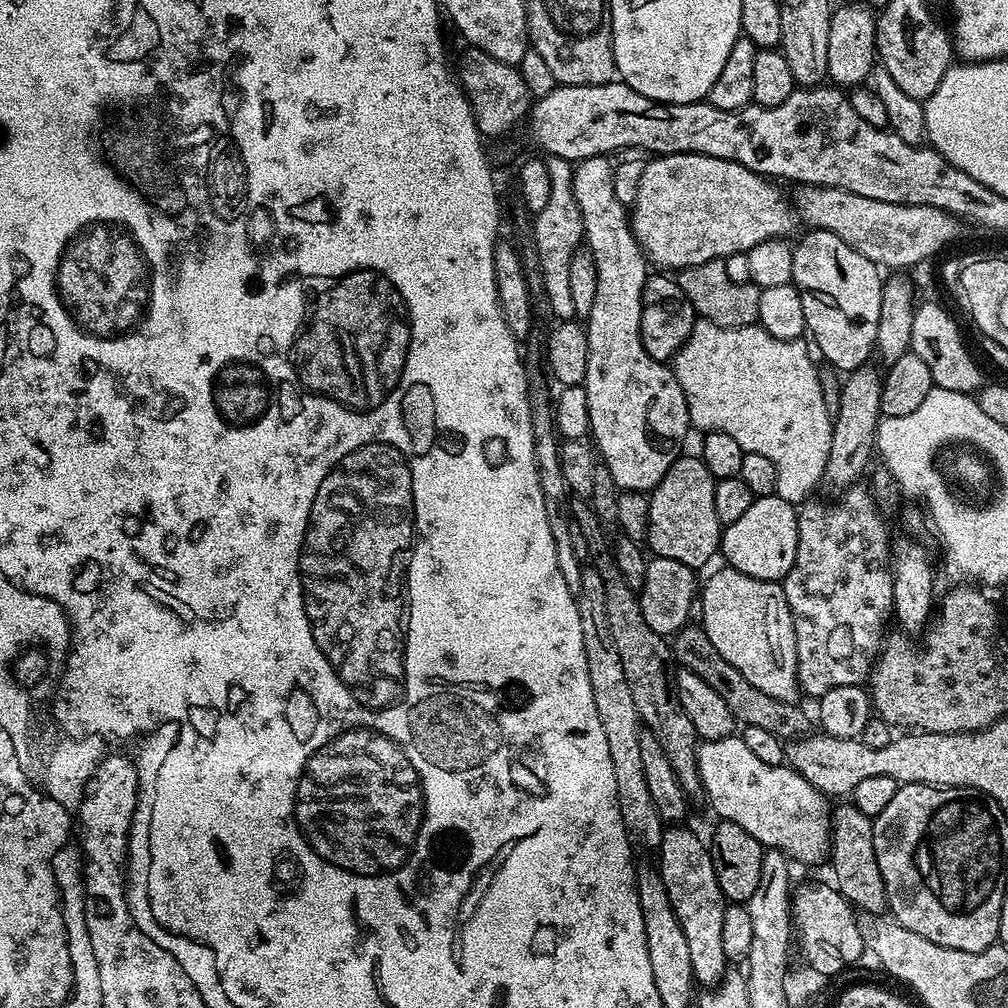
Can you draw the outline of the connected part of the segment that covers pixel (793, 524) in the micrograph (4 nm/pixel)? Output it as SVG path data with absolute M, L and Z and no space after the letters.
M757 496L746 514L738 518L738 522L730 522L721 531L719 555L724 556L723 563L742 574L750 574L750 578L759 580L783 581L784 575L794 566L794 554L798 554L798 518L797 505L786 502L781 496Z

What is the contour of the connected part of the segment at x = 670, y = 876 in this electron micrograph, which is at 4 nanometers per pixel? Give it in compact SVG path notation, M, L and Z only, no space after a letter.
M684 826L664 828L664 837L660 839L658 849L658 871L666 886L670 906L674 906L674 914L682 926L682 934L686 934L693 981L697 985L715 986L724 979L729 967L726 954L722 951L722 914L726 901L718 886L712 854L705 841L703 844L690 829L680 827Z

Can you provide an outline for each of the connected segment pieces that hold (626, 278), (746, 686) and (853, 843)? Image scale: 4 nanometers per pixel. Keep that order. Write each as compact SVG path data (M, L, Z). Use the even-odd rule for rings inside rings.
M591 156L573 167L574 198L578 198L578 210L582 210L584 244L594 254L594 266L598 266L598 295L586 317L590 358L586 362L586 406L590 410L590 436L596 439L595 451L610 470L616 487L626 492L651 493L662 482L666 470L682 455L680 448L690 433L688 403L678 386L678 378L663 360L650 358L646 346L642 346L642 290L650 275L650 261L632 232L629 209L624 208L612 181L614 164L608 156Z
M686 626L676 633L670 644L670 652L673 657L676 655L679 667L683 671L698 674L698 678L702 678L706 686L714 686L714 690L718 690L722 702L730 706L737 725L744 728L759 726L762 730L770 730L785 742L799 738L809 731L808 716L800 709L799 703L778 702L770 698L770 694L762 694L762 690L750 686L750 682L746 682L746 678L742 678L742 674L738 674L738 670L734 670L734 666L730 666L730 662L726 662L722 654L718 654L714 642L706 638L703 627Z
M840 802L832 808L832 850L830 865L836 875L834 887L860 912L883 913L888 907L878 858L874 854L873 817L862 814L851 802Z

